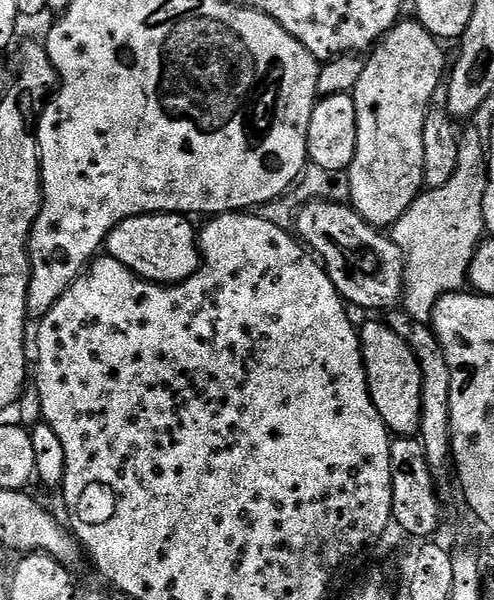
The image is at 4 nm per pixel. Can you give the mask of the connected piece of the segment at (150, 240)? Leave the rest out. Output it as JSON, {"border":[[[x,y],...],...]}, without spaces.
{"border":[[[148,213],[142,217],[129,217],[110,231],[104,243],[108,256],[114,257],[123,267],[127,267],[136,277],[152,281],[155,285],[177,285],[186,281],[201,265],[199,233],[188,216],[179,213]]]}

